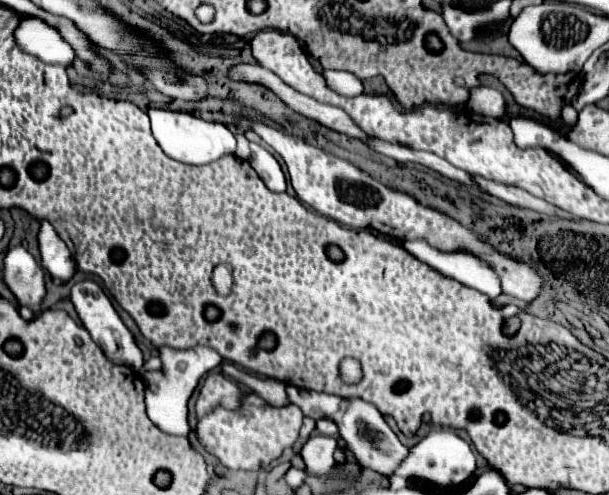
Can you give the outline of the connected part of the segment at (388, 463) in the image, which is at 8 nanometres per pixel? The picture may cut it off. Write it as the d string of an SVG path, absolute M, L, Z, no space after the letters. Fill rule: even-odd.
M293 385L287 387L289 401L299 405L305 417L311 417L315 421L319 419L331 419L339 427L339 435L345 441L345 449L355 457L357 465L361 469L371 469L383 477L391 477L395 469L401 465L401 461L407 457L409 449L403 447L403 443L397 439L397 435L391 431L391 427L385 423L383 415L377 411L375 405L363 401L363 399L345 399L337 395L327 395L327 393L317 393L317 391L307 391L307 389L297 389ZM365 429L373 433L381 433L381 439L369 439L365 437Z

